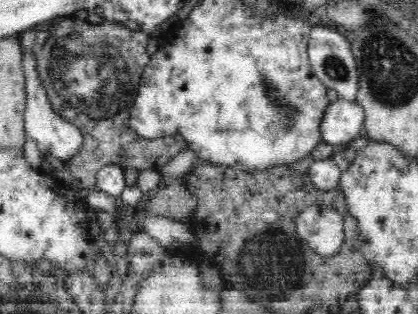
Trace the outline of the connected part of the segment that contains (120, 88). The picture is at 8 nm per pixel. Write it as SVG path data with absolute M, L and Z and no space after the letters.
M63 20L49 30L49 40L35 53L36 72L40 84L56 113L83 132L83 158L71 160L73 179L81 186L96 186L96 175L105 166L113 165L120 169L153 170L161 174L167 162L188 145L179 133L155 139L142 138L130 127L130 110L136 98L136 87L145 66L150 61L147 53L151 35L144 31L131 30L124 23L104 20L101 24L83 24L83 20Z

